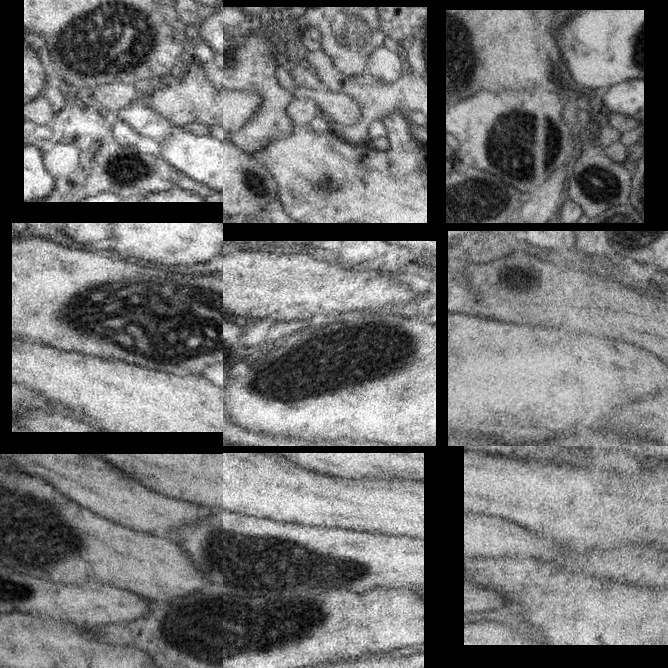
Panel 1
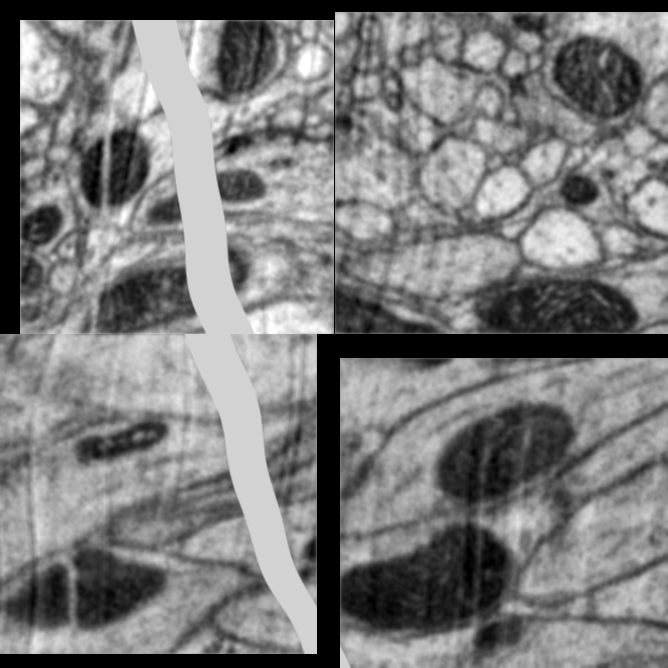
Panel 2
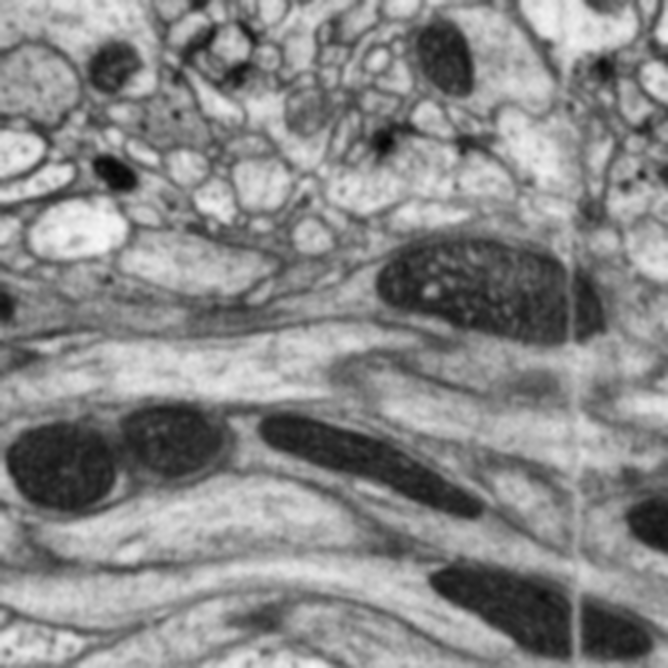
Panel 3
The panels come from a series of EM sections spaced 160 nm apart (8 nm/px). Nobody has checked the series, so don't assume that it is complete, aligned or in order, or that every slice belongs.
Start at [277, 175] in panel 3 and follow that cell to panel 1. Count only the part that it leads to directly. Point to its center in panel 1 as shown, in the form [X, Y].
[235, 184]

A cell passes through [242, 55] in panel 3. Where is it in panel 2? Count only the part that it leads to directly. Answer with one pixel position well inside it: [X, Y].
[485, 50]

